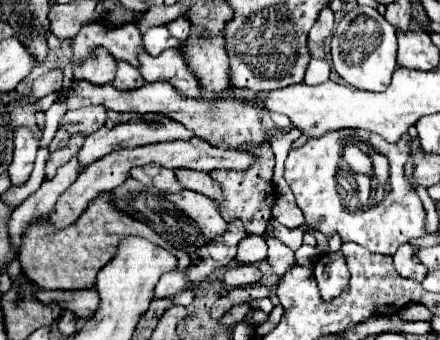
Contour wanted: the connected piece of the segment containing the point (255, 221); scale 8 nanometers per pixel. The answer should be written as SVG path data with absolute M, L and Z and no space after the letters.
M261 146L259 150L253 150L253 155L257 158L257 162L245 172L213 170L211 176L223 188L223 200L219 204L219 212L223 214L223 218L227 222L233 222L239 218L245 224L245 230L249 234L263 234L267 222L271 220L271 208L275 204L275 194L277 194L272 184L275 158L271 146Z

